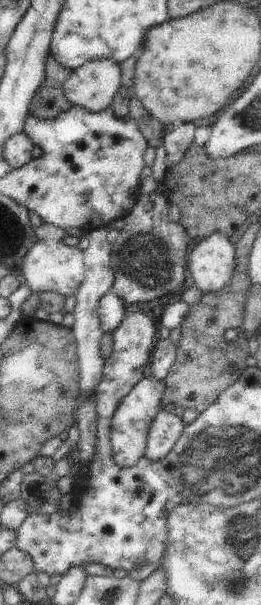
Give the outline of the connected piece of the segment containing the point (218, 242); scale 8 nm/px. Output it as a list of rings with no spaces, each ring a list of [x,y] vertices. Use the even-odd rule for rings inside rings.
[[[223,232],[212,233],[188,253],[188,280],[204,294],[221,291],[234,274],[236,246]]]

